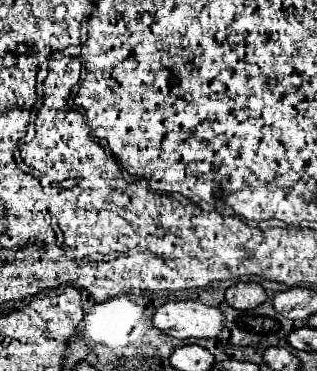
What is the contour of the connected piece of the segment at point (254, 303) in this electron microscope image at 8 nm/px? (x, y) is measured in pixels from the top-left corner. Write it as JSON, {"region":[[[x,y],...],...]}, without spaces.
{"region":[[[239,282],[237,286],[229,286],[225,290],[225,302],[231,308],[249,310],[249,308],[257,308],[265,300],[267,300],[267,294],[263,286],[257,282]]]}

